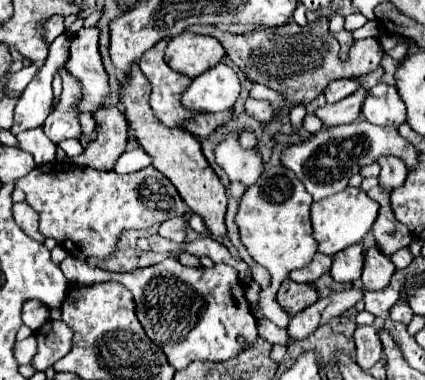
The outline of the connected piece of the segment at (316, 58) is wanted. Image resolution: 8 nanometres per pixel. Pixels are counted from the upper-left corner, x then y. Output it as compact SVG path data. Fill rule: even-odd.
M319 18L307 26L287 22L283 28L255 28L247 34L223 32L217 26L191 26L197 34L217 38L227 56L241 68L241 72L257 84L273 88L287 100L287 110L293 104L307 104L317 98L329 82L337 78L353 78L379 68L383 48L374 37L355 40L348 52L348 59L339 58L339 42L329 34L327 18Z

